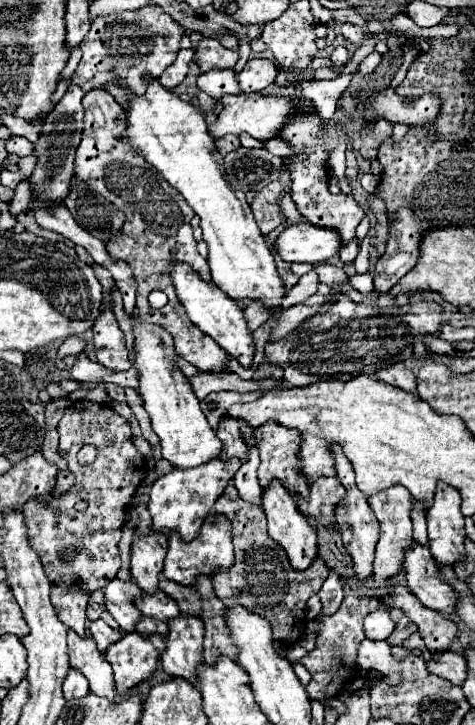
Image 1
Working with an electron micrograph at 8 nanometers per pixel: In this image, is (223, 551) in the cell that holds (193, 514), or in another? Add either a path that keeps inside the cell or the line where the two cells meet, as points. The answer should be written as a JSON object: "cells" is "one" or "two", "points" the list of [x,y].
{"cells":"two","points":[[171,532],[179,532],[180,538],[183,541],[191,542],[199,534],[201,525],[203,524],[203,521],[206,519],[206,516],[214,512]]}

